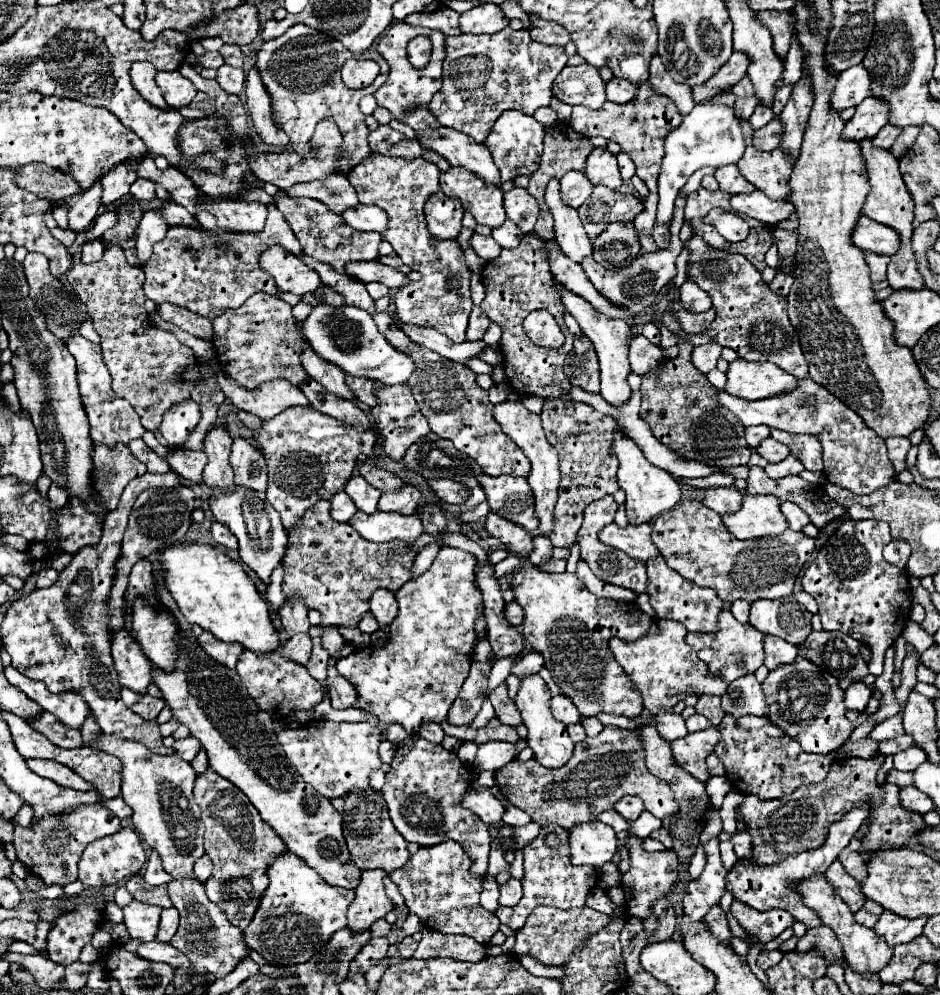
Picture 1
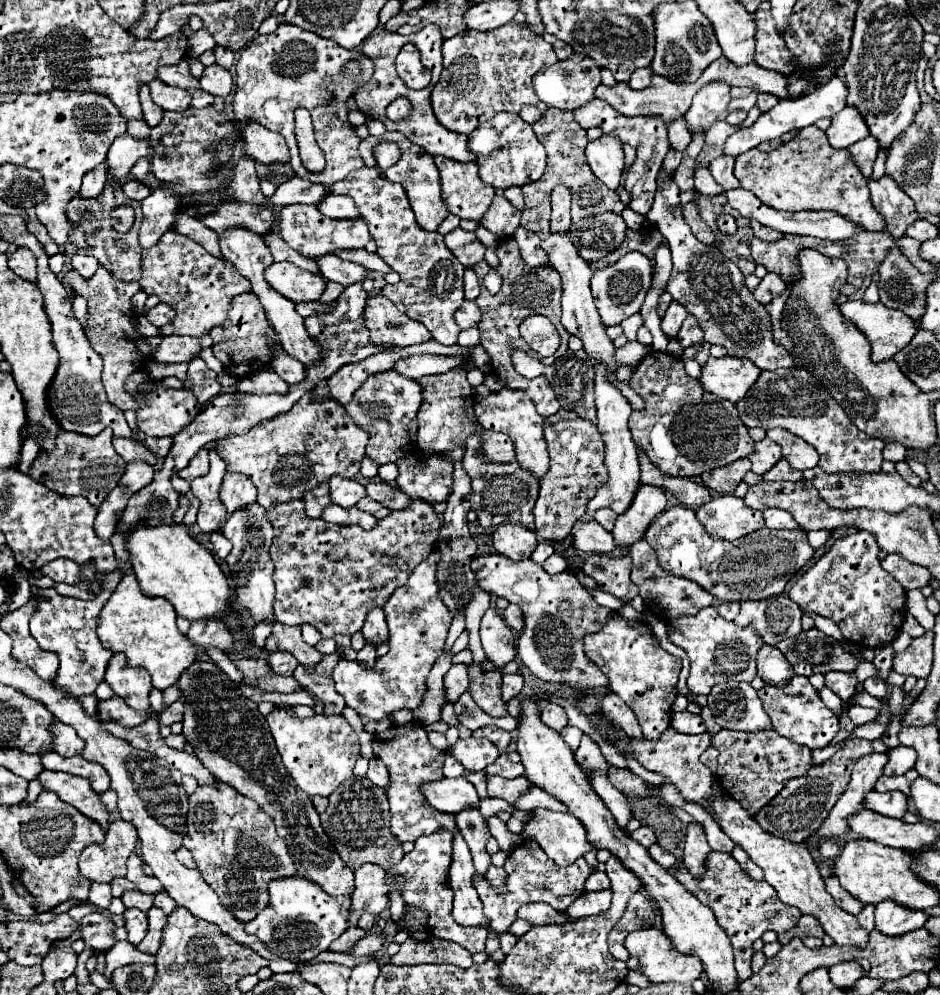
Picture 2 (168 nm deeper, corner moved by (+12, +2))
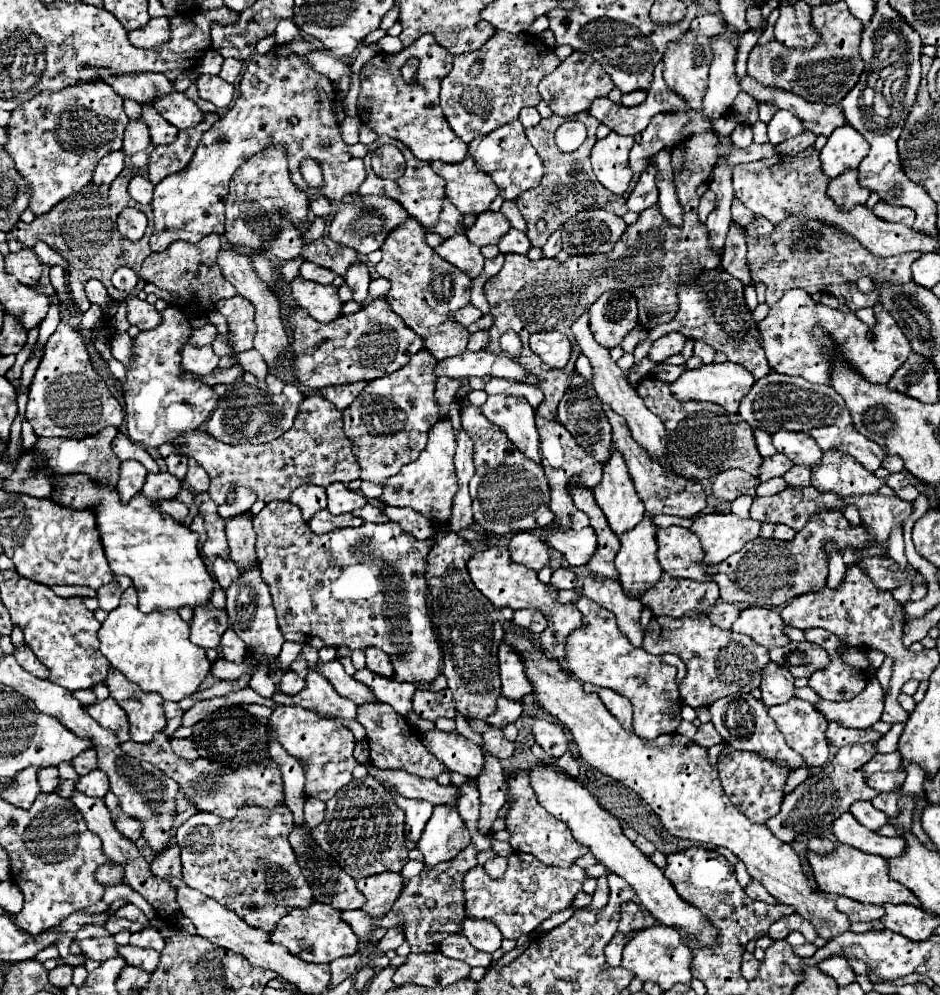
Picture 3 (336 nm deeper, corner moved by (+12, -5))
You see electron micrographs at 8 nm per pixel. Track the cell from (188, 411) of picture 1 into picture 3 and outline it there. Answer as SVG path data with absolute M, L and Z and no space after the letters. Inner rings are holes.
M166 307L160 315L162 315L162 321L158 327L150 331L140 331L136 335L136 339L132 341L132 365L126 369L126 379L122 383L116 381L116 387L124 399L128 437L134 443L140 443L144 447L160 447L162 443L172 441L172 437L178 437L180 433L188 433L202 427L214 413L216 401L218 401L218 395L210 385L202 383L200 379L194 379L192 373L180 367L180 361L182 361L180 351L192 335L192 327L186 315L178 307Z

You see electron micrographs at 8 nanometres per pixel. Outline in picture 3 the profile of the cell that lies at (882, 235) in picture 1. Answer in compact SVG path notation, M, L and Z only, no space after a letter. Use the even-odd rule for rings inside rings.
M732 201L732 221L738 223L740 227L746 227L748 223L754 221L754 213L750 209L746 209L740 201Z

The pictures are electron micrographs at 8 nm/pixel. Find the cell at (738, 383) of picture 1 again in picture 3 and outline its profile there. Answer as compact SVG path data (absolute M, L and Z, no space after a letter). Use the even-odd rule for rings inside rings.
M726 361L722 365L712 363L712 365L702 365L698 369L686 369L680 375L680 379L676 379L670 385L670 391L678 401L712 401L722 405L730 413L738 413L738 405L752 385L754 385L754 377L744 367Z

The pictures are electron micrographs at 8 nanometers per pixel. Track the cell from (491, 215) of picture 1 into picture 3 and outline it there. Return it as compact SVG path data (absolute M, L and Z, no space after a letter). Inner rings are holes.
M466 155L462 163L434 161L432 169L446 179L446 197L464 215L486 211L488 205L498 197L492 177L482 173L470 155Z

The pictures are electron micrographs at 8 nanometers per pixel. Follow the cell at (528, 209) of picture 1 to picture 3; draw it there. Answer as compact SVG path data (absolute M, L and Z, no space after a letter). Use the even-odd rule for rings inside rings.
M484 211L478 215L476 223L466 229L466 237L470 243L484 247L484 245L496 245L504 233L508 233L510 223L502 213Z

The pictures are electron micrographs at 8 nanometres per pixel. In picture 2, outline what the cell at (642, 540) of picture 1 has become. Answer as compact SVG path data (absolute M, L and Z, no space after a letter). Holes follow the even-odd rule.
M596 520L574 526L572 534L574 534L574 548L580 552L608 554L616 548L612 534L604 530L600 524L596 524Z

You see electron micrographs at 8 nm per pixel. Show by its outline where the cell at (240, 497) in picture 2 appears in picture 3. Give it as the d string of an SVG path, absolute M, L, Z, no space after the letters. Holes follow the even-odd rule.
M236 515L226 519L226 535L230 543L230 559L236 563L240 571L254 569L258 565L254 543L256 533L252 529L252 521L244 515Z

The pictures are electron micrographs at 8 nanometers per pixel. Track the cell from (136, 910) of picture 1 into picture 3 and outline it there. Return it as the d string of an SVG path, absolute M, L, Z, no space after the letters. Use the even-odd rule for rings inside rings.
M146 927L146 929L140 931L140 933L132 933L130 943L132 943L134 947L148 947L148 949L154 949L154 951L158 951L158 953L160 953L160 951L164 949L164 945L166 945L164 937L162 937L156 929L152 929L152 927Z

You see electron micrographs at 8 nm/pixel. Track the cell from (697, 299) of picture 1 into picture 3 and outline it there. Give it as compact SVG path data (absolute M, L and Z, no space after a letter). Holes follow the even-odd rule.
M668 333L666 337L660 337L658 341L654 341L654 345L652 345L650 353L648 353L648 359L652 363L662 363L668 357L680 353L684 343L686 343L686 337L682 337L680 333Z

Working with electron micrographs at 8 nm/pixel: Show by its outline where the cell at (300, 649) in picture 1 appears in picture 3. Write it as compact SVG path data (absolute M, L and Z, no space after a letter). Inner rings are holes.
M286 671L280 679L280 691L286 695L296 695L306 687L306 681L298 677L294 671Z

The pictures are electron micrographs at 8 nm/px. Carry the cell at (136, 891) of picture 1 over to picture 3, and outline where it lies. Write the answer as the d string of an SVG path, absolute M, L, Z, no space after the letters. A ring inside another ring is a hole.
M126 903L124 907L120 907L114 915L116 915L116 917L122 917L122 919L128 919L128 921L138 921L138 923L142 923L144 927L148 925L148 919L144 917L144 913L142 913L136 905L130 905L130 903Z

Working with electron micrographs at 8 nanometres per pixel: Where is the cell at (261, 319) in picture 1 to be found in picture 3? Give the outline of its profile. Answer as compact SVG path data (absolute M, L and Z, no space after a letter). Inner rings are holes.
M236 295L232 299L218 301L216 309L228 319L234 353L242 353L242 351L252 349L252 339L256 333L254 305L248 299Z

